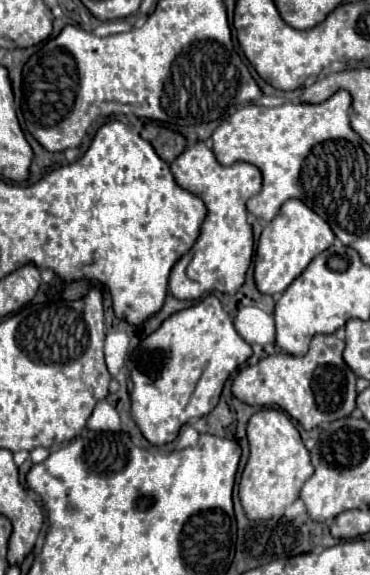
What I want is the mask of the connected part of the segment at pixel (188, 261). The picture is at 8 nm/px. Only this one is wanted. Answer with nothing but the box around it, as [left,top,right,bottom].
[169,142,261,300]

